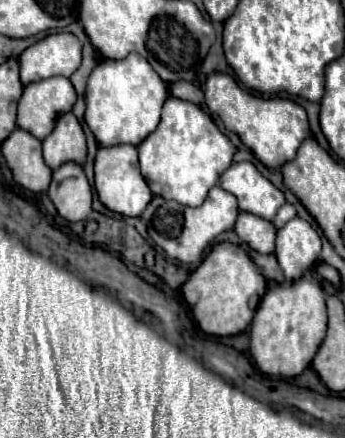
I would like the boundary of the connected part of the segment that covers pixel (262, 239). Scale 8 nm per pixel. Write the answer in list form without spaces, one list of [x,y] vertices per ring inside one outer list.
[[[241,213],[237,217],[237,223],[235,223],[235,229],[237,237],[241,241],[245,241],[251,249],[255,249],[257,253],[273,253],[275,251],[275,227],[273,223],[265,221],[265,219],[259,219],[257,215],[251,215],[251,213]]]

